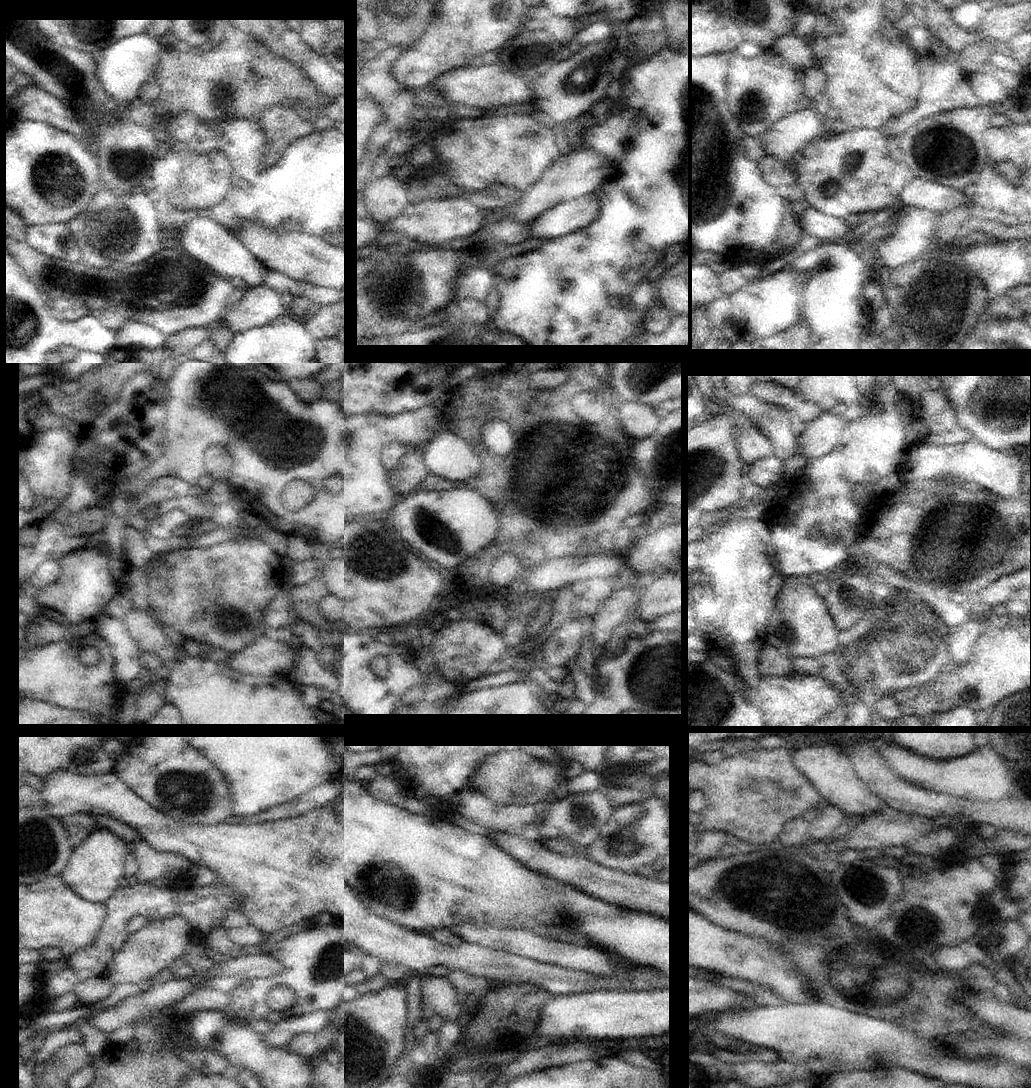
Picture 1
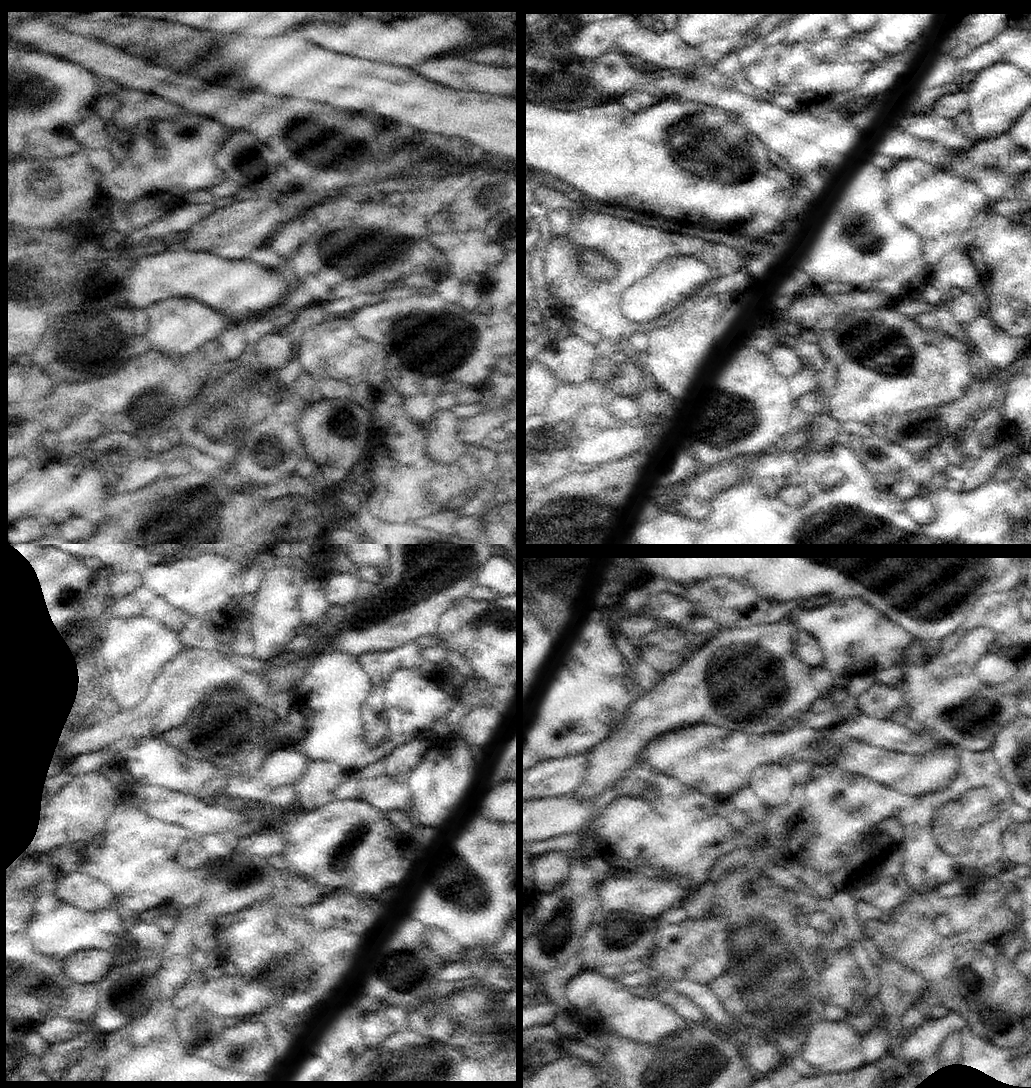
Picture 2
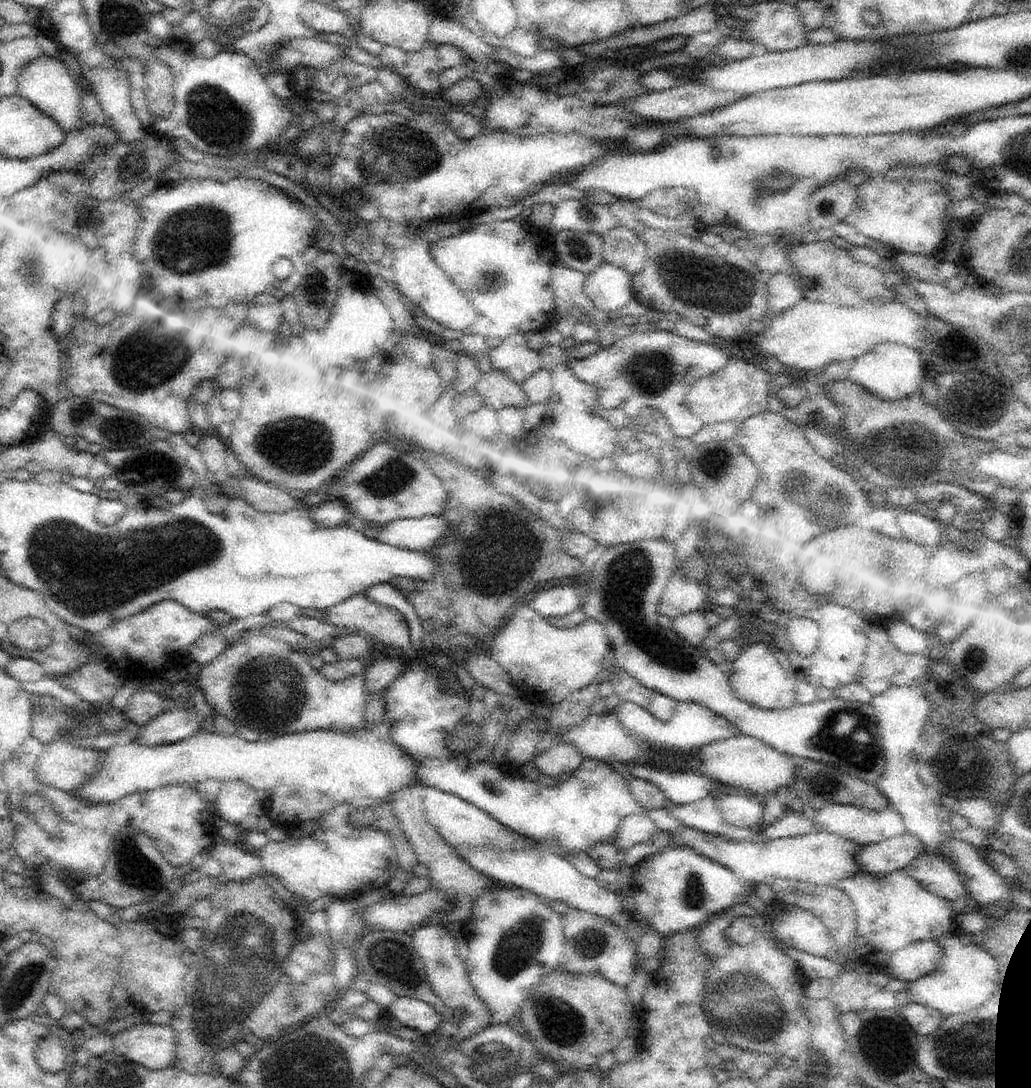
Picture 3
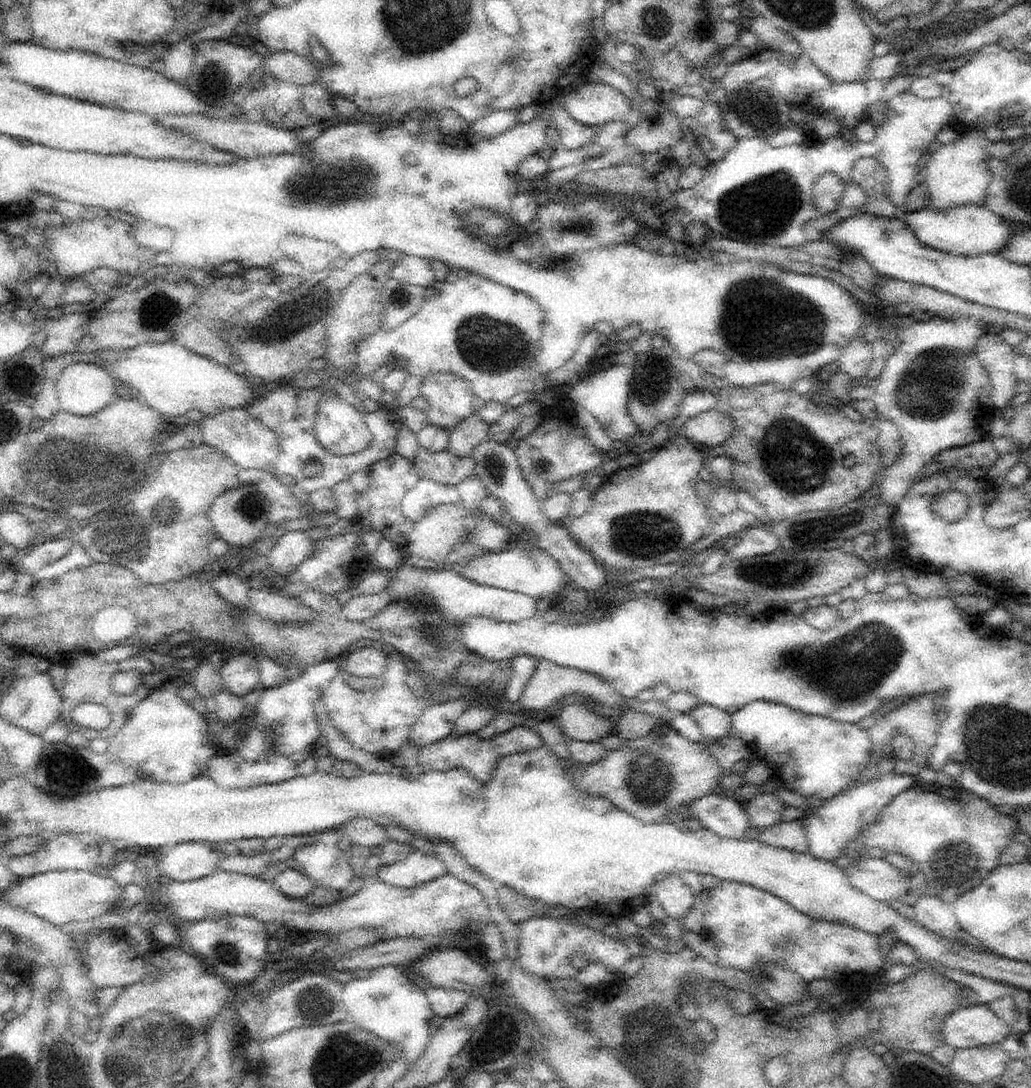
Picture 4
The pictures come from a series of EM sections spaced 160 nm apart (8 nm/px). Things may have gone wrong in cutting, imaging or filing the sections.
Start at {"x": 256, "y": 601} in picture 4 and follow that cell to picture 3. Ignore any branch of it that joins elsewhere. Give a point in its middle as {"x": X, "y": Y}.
{"x": 622, "y": 592}

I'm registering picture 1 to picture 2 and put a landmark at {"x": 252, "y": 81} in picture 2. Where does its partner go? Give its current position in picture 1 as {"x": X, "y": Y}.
{"x": 846, "y": 966}

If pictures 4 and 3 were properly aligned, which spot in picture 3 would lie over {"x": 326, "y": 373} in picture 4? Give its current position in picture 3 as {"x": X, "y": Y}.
{"x": 647, "y": 324}

